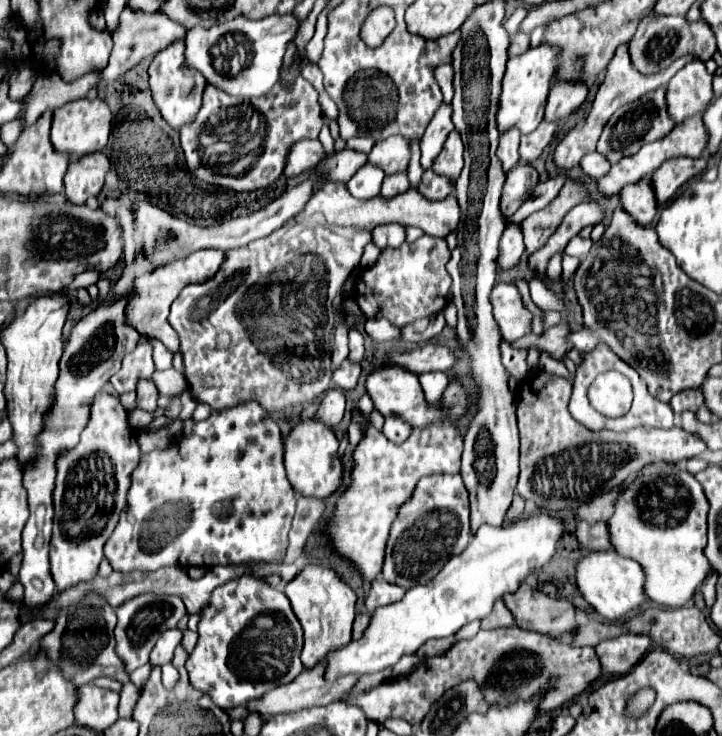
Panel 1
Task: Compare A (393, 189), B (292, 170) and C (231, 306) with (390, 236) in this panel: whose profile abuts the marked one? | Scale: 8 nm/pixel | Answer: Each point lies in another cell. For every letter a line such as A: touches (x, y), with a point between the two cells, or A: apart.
A: apart
B: apart
C: touches (384, 223)

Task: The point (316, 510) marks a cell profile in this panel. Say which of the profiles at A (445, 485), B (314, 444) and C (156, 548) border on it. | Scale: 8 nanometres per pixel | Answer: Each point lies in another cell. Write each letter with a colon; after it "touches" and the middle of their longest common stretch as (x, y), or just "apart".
A: apart
B: touches (311, 496)
C: touches (290, 528)

